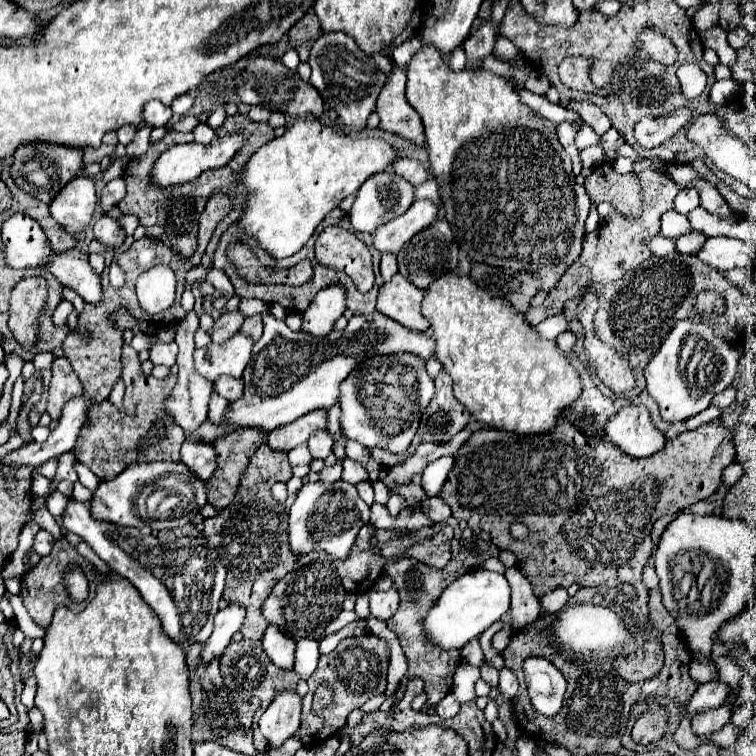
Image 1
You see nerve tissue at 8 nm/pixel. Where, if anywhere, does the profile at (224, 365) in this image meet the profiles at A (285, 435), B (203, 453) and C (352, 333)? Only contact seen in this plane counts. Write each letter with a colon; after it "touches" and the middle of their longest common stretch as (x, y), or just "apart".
A: apart
B: apart
C: touches (249, 360)

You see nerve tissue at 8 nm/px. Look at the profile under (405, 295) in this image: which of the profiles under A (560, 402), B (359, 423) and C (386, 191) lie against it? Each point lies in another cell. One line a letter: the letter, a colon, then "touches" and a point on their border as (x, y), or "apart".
A: touches (422, 313)
B: apart
C: apart

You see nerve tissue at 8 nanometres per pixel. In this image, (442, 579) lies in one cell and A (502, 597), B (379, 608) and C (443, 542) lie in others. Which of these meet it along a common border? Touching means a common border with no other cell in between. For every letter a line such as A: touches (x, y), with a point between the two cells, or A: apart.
A: touches (429, 609)
B: touches (399, 601)
C: touches (426, 563)

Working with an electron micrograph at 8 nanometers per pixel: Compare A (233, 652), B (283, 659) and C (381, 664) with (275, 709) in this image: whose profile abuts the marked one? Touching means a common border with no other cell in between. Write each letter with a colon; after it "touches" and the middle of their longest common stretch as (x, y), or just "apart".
A: touches (275, 696)
B: apart
C: touches (300, 716)

